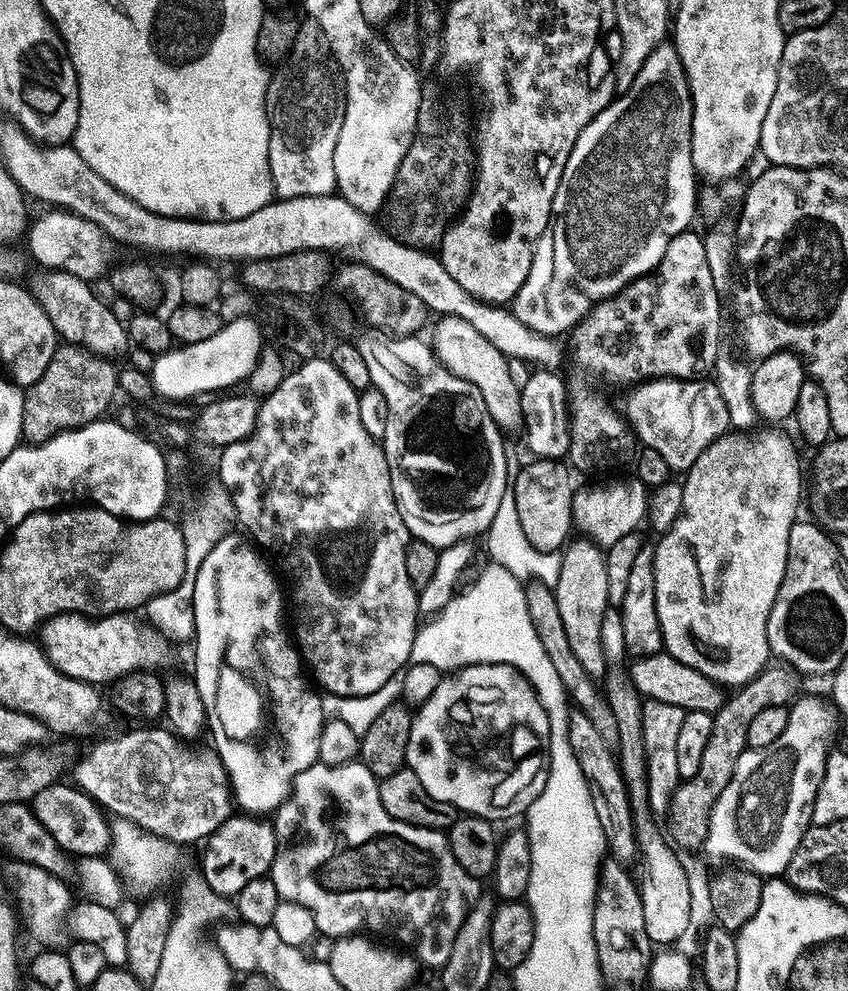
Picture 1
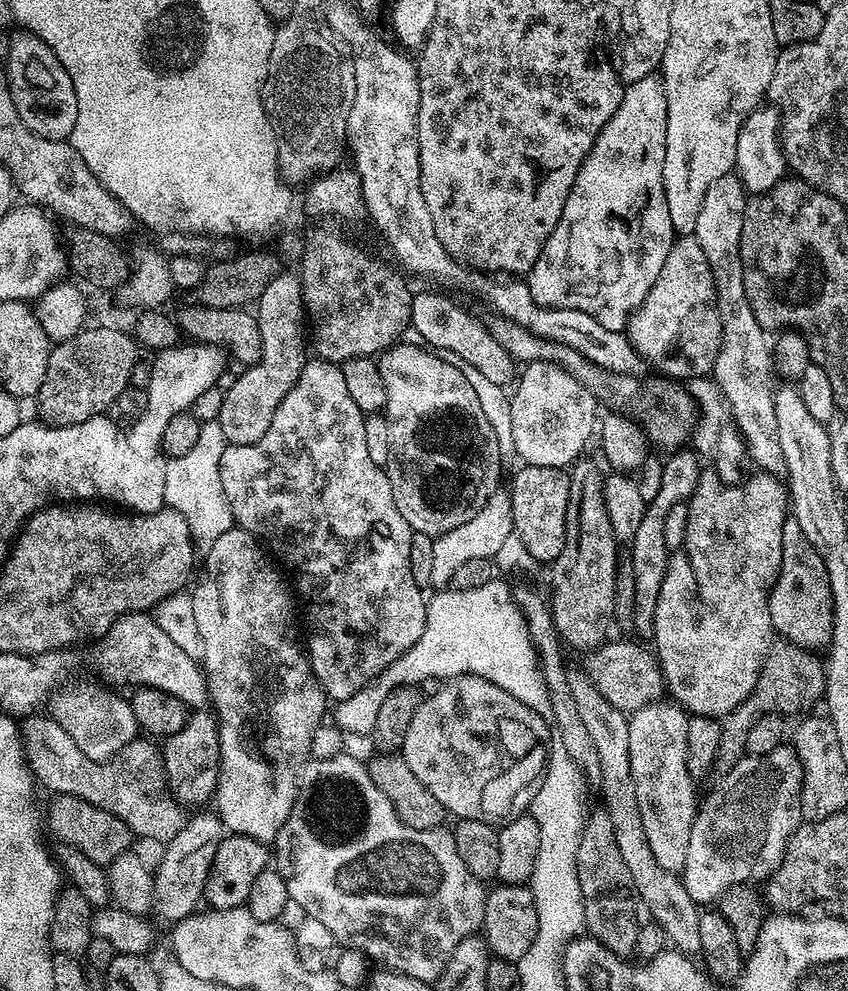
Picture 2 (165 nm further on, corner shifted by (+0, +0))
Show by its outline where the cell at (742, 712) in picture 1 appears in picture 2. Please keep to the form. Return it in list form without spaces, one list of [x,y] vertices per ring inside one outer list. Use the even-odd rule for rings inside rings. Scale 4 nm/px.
[[[783,638],[777,639],[768,645],[768,652],[760,667],[760,676],[751,694],[741,702],[733,712],[720,720],[722,739],[718,741],[715,771],[723,774],[729,772],[739,760],[744,759],[746,753],[746,734],[750,734],[750,726],[758,722],[761,712],[800,712],[808,708],[816,699],[824,696],[824,678],[826,664],[820,660],[815,651],[802,647],[801,644],[792,644]]]

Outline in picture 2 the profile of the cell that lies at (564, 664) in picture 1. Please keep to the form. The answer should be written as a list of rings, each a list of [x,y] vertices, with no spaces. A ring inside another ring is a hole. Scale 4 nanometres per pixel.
[[[583,674],[571,677],[570,694],[574,694],[574,703],[576,703],[578,715],[582,718],[582,723],[585,724],[591,740],[594,741],[594,750],[598,750],[598,766],[600,767],[598,783],[600,783],[600,796],[604,799],[601,800],[602,807],[610,814],[610,822],[614,822],[614,838],[618,838],[618,850],[622,850],[622,862],[626,862],[626,870],[630,870],[632,889],[636,892],[636,899],[642,905],[643,911],[645,908],[652,915],[649,917],[664,932],[667,943],[673,949],[685,954],[699,953],[698,924],[702,913],[701,909],[698,907],[696,900],[690,898],[690,894],[686,894],[686,886],[683,879],[677,873],[666,872],[662,870],[662,866],[658,866],[657,859],[654,858],[654,854],[644,838],[642,822],[638,814],[638,798],[634,795],[634,778],[630,774],[628,716],[615,709],[610,702],[602,698],[602,694],[594,688]]]

